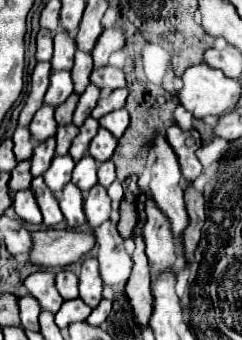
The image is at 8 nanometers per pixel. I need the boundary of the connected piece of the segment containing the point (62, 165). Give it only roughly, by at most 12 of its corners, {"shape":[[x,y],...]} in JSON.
{"shape":[[55,156],[43,174],[51,192],[71,182],[73,158]]}

